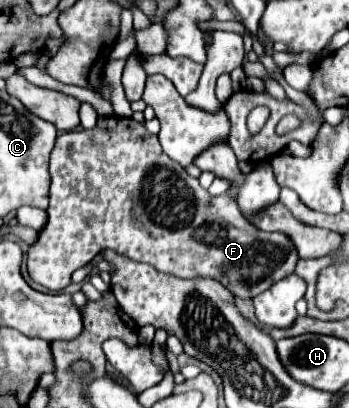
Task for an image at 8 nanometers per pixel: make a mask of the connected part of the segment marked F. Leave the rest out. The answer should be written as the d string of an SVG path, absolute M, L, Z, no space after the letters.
M100 118L92 130L60 134L50 156L50 176L48 222L30 246L26 266L30 278L52 292L64 290L70 284L70 276L92 262L104 248L136 262L152 264L154 268L172 272L180 278L214 278L238 298L258 296L258 292L264 290L264 278L274 278L274 272L294 272L298 262L296 248L286 234L264 232L244 220L238 202L234 200L234 188L220 196L210 196L196 178L188 176L182 166L162 152L156 136L132 118Z

